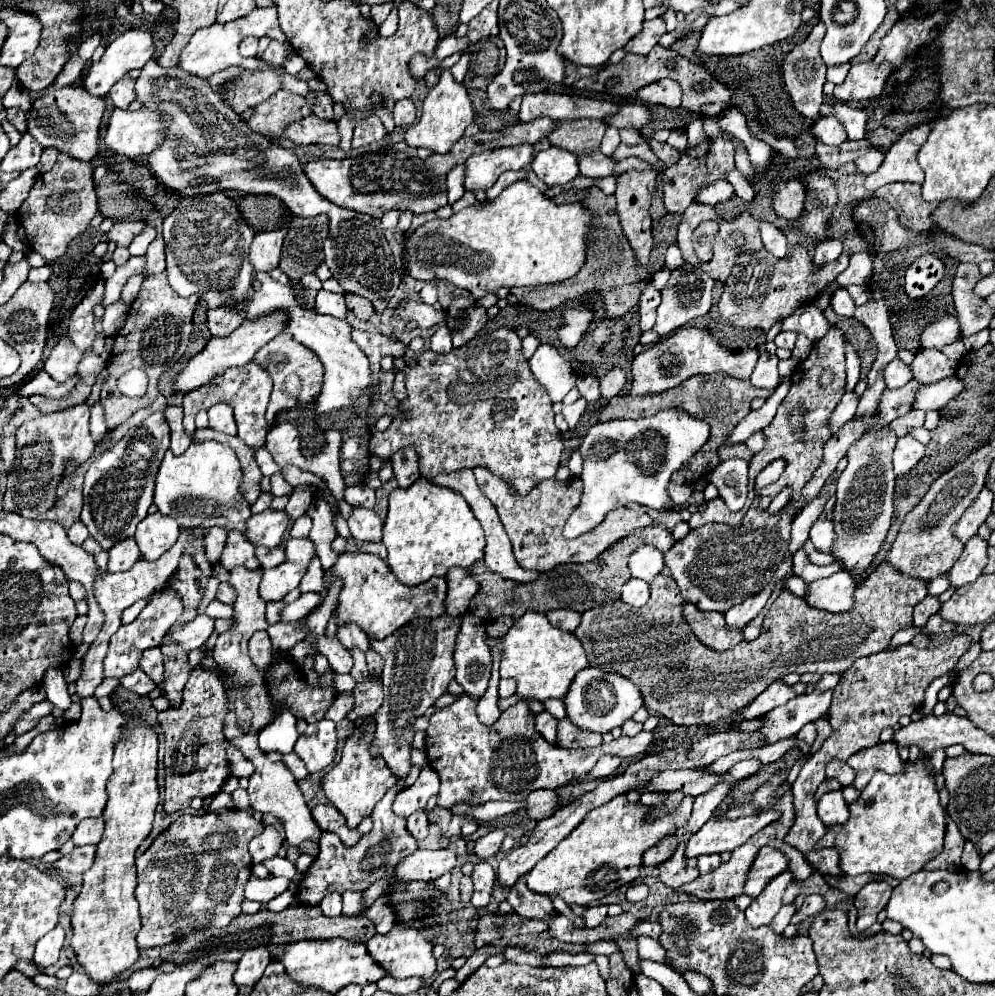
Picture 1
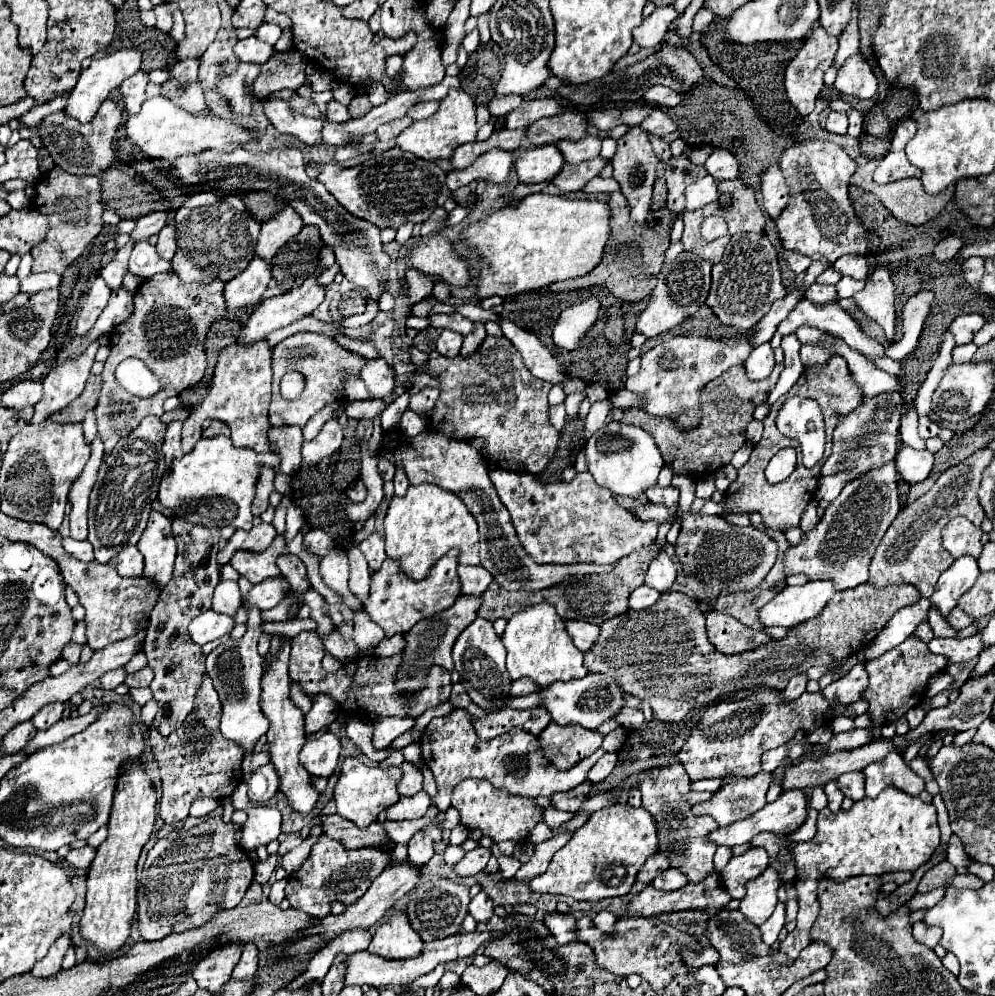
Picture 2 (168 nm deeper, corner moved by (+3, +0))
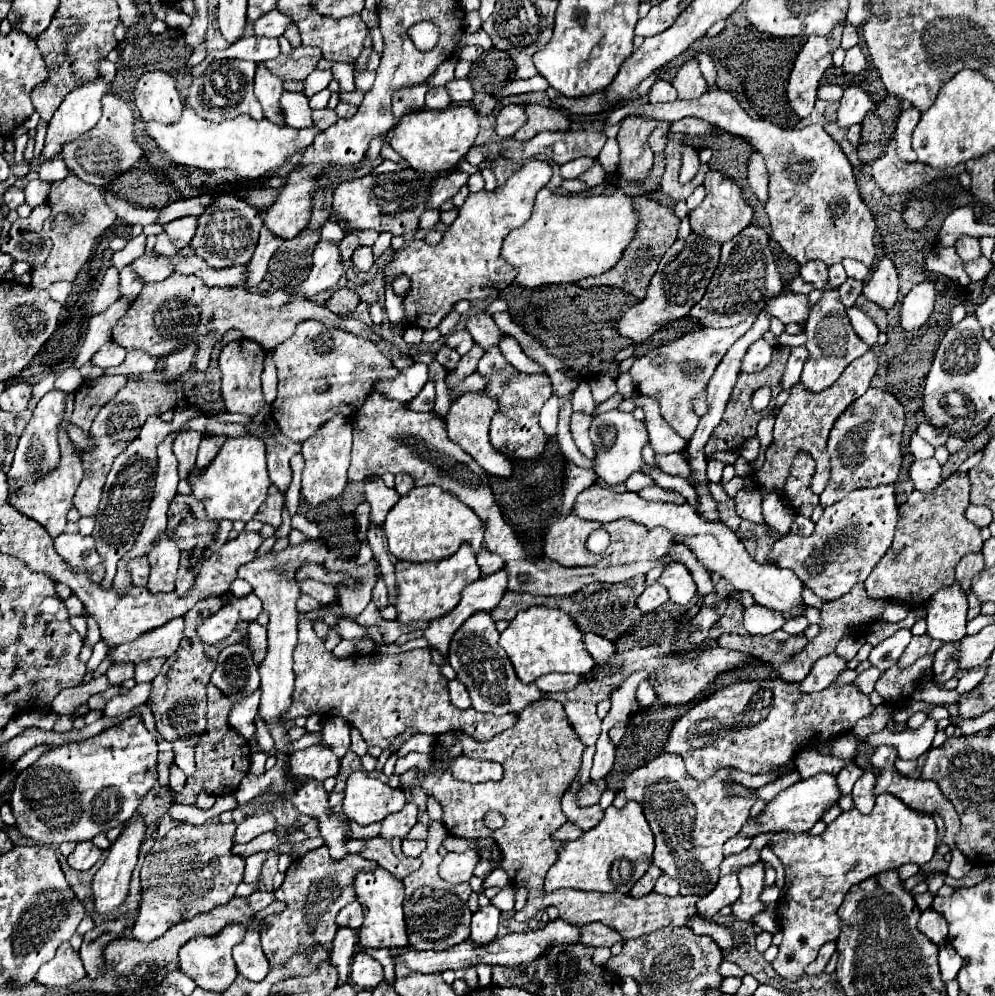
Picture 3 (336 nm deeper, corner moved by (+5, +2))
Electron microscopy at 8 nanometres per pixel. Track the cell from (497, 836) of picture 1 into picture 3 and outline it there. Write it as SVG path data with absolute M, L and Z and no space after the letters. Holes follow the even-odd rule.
M473 850L455 854L449 852L441 866L439 866L439 876L451 884L461 884L461 882L469 882L469 878L473 876L473 868L479 862L479 856Z

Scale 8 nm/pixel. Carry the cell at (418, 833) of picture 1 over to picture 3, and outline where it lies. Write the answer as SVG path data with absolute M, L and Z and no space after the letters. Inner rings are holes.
M403 840L403 854L405 856L421 856L421 852L425 850L425 840Z

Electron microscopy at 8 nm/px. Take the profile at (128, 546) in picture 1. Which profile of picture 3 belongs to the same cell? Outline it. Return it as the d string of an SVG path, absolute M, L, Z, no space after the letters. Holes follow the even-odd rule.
M145 556L139 558L139 560L131 560L129 568L131 568L131 578L133 578L135 586L147 586L147 576L149 576L149 570L151 570L149 560Z

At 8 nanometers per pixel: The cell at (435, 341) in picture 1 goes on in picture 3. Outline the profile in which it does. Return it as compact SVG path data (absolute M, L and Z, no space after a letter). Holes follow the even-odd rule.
M455 330L453 334L447 336L447 346L455 348L459 354L467 354L473 344L475 344L475 342L473 342L471 334L465 332L465 330L463 330L463 332L461 332L461 330Z

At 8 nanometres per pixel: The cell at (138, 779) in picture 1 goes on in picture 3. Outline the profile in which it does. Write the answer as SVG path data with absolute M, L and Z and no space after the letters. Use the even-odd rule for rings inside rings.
M129 822L125 826L125 830L121 832L121 836L111 844L111 848L107 852L107 860L97 870L95 880L93 880L93 902L95 902L95 910L99 914L109 914L113 908L117 908L125 902L127 892L129 892L131 872L137 864L137 854L139 854L139 846L143 842L143 836L145 836L145 824L143 822Z

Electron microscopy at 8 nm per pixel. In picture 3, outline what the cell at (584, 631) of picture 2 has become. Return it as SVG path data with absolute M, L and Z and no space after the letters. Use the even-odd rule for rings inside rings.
M585 634L585 644L587 652L597 660L597 662L611 662L611 658L617 654L617 648L613 642L605 640L603 636L597 634Z

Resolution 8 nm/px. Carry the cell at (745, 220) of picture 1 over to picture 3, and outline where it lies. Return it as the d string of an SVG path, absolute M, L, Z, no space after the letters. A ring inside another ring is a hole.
M709 170L707 176L705 176L703 186L707 190L707 196L693 212L689 212L691 228L699 236L705 236L705 238L711 238L711 240L715 240L719 244L725 244L735 234L739 234L745 226L751 224L753 208L745 204L743 196L741 196L741 188L731 178L723 176L719 170Z

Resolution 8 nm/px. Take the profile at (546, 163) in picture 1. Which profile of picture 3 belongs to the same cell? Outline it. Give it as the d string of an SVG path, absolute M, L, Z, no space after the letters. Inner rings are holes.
M527 160L497 190L469 194L467 202L459 208L457 220L445 230L443 240L437 246L429 246L423 240L411 240L397 254L389 248L383 254L385 284L391 286L399 274L411 280L411 288L403 296L407 324L391 324L391 328L399 336L403 336L409 326L423 330L437 328L459 300L483 300L491 296L493 290L509 286L515 280L515 266L501 260L501 244L511 230L527 222L537 192L547 186L551 176L553 168L547 160Z

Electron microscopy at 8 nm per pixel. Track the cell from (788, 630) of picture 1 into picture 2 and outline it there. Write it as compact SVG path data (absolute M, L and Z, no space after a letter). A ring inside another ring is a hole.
M869 582L837 592L833 596L833 602L825 606L825 610L807 622L801 622L793 628L789 628L789 634L779 640L771 640L765 646L759 646L749 652L739 654L721 654L713 648L713 644L707 640L705 624L701 622L701 610L695 606L695 602L677 590L667 590L661 594L661 598L647 610L635 612L627 610L625 614L617 614L617 618L611 618L603 622L599 628L599 638L593 644L593 650L585 652L585 666L589 672L603 672L613 678L617 678L619 686L627 692L637 696L639 700L649 702L653 716L661 722L681 722L691 710L703 708L709 704L715 704L729 694L735 694L739 690L757 690L757 688L771 688L771 690L783 690L789 682L789 678L803 674L811 666L831 666L837 662L843 662L851 654L859 652L861 648L869 646L875 636L883 630L887 620L905 606L911 606L919 602L921 594L917 594L915 586L909 584L893 584L885 588L877 588Z

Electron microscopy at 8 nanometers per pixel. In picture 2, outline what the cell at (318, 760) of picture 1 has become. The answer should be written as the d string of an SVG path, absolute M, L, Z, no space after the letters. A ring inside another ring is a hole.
M327 730L319 738L305 742L305 746L299 754L299 760L311 776L327 778L333 774L333 770L337 766L339 750L341 750L339 738L331 730Z

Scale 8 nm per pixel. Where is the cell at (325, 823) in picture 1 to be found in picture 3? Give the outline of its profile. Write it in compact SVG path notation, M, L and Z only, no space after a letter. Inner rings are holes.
M381 836L367 840L367 848L363 850L363 856L367 860L377 862L381 868L385 868L397 880L403 880L405 876L409 876L411 872L421 868L419 858L403 856L399 840L383 840Z

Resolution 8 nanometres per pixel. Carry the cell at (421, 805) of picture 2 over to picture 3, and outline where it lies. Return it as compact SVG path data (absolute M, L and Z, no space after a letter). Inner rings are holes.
M405 804L401 812L395 812L381 822L381 838L403 840L409 834L409 830L415 826L415 822L417 822L417 806Z

